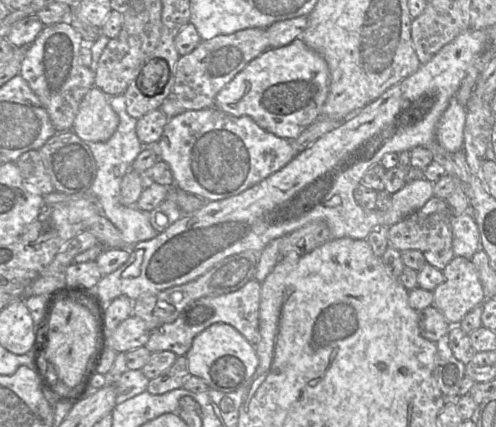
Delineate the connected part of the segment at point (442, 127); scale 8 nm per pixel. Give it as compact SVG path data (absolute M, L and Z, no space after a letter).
M454 96L436 128L437 142L451 154L463 150L465 121L466 108Z

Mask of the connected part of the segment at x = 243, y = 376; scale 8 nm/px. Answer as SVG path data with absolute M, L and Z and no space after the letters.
M218 322L199 333L186 353L189 373L201 378L211 389L231 392L247 385L254 376L259 359L255 346L233 326Z

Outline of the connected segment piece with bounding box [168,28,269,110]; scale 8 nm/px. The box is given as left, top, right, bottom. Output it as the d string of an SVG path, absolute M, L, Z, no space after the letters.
M247 28L232 34L202 40L197 47L176 63L175 81L168 97L173 97L184 110L214 107L217 93L254 58L269 48L266 28Z

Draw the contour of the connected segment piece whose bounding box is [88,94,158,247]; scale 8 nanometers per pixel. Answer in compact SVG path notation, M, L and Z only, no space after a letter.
M124 94L109 96L109 102L119 117L119 125L113 136L106 142L89 142L88 145L96 161L97 173L90 187L91 194L97 198L101 215L108 218L121 232L126 247L131 247L138 242L153 239L158 232L153 228L149 212L144 212L136 206L125 206L121 203L121 183L123 176L131 169L133 161L145 147L136 133L137 119L131 117L126 109Z

